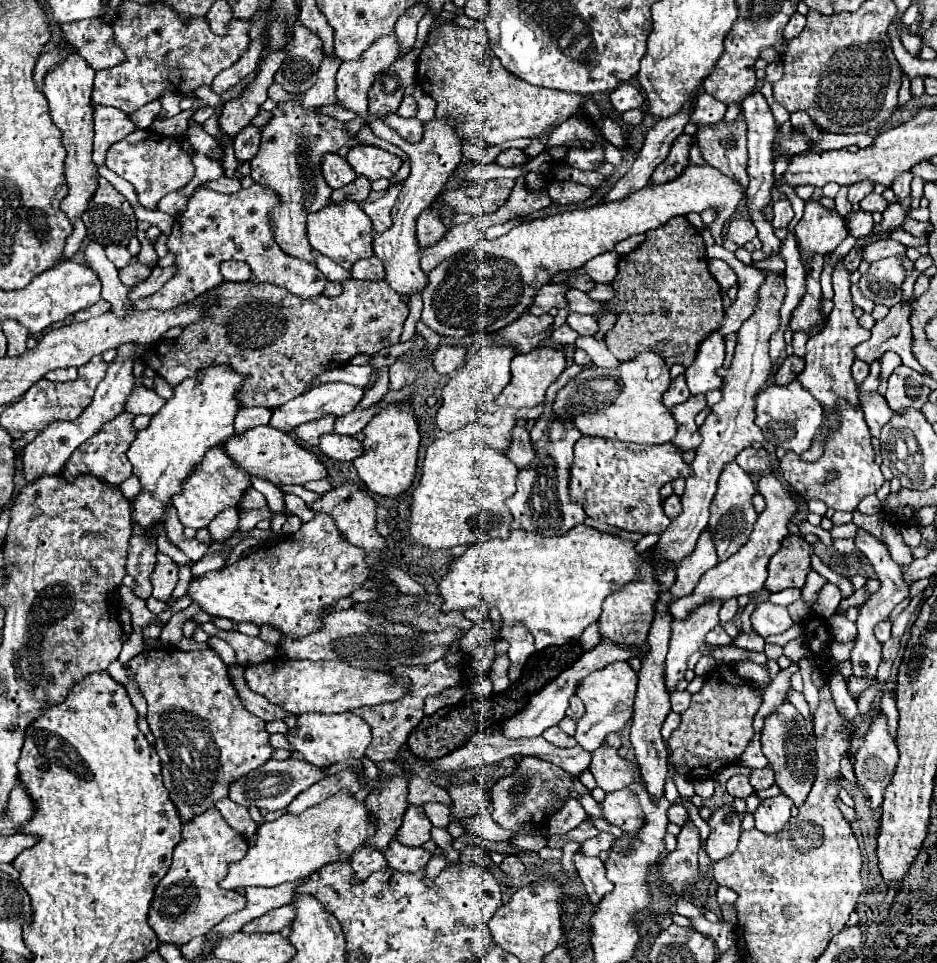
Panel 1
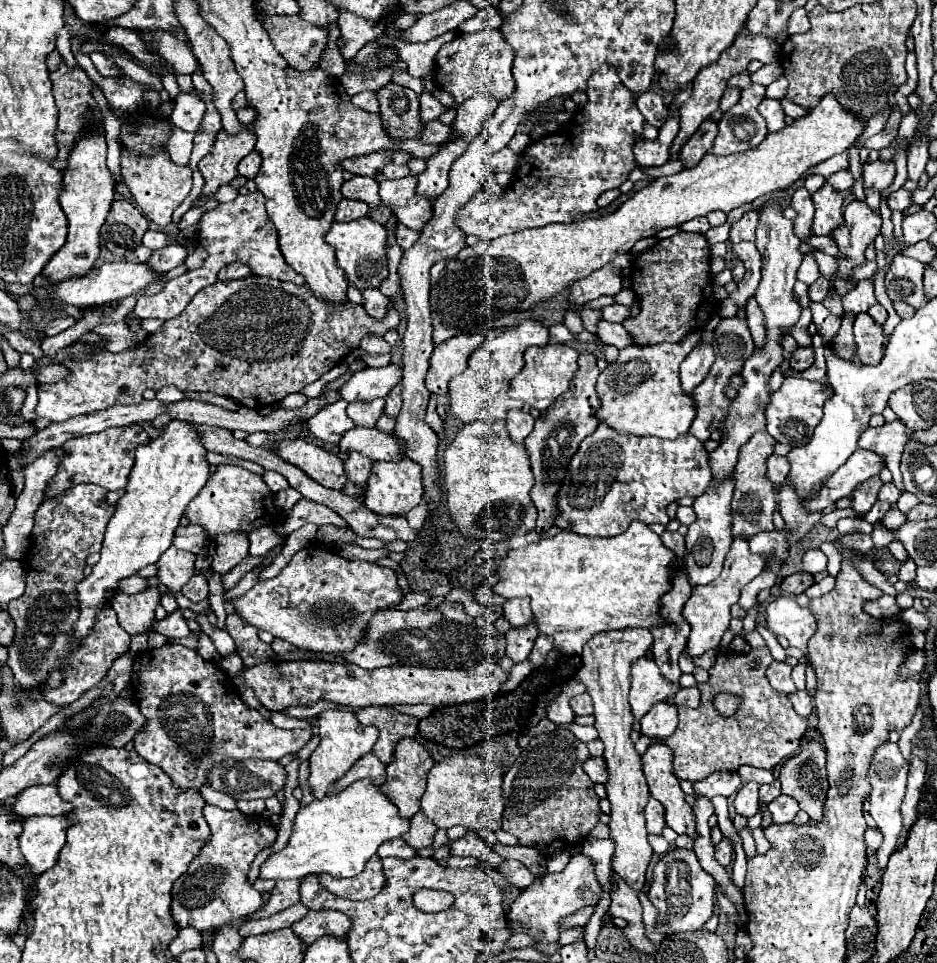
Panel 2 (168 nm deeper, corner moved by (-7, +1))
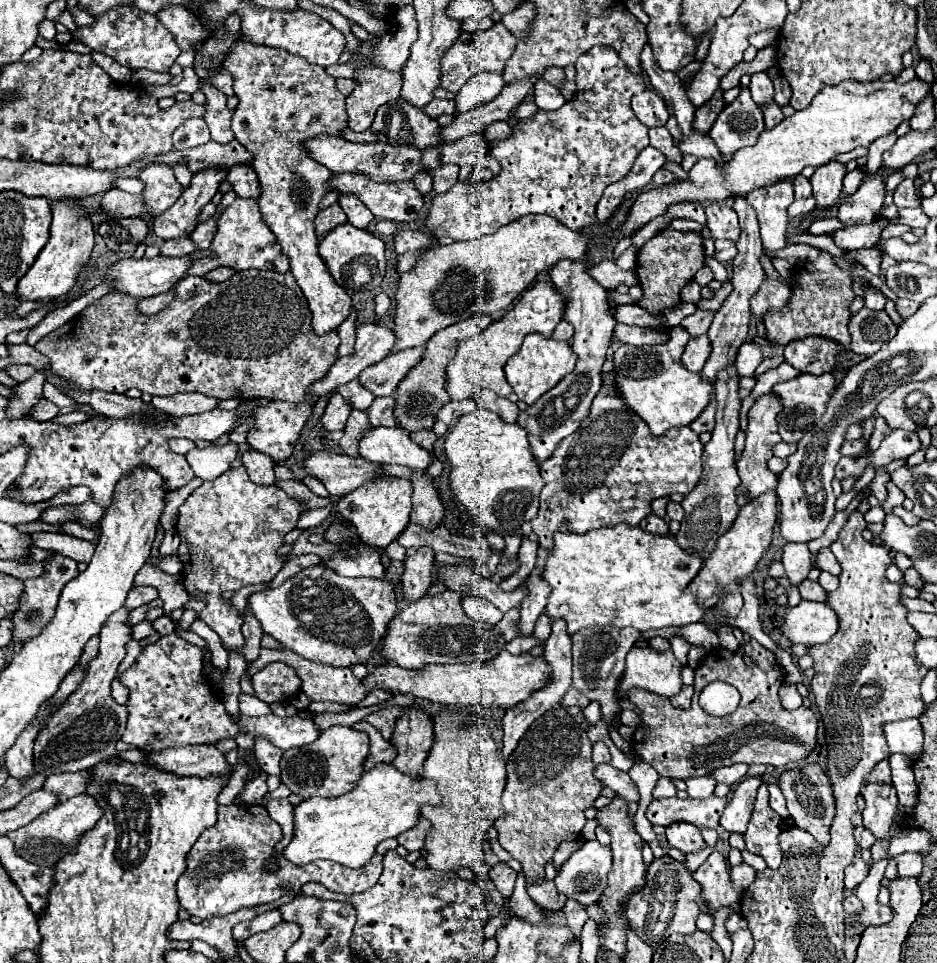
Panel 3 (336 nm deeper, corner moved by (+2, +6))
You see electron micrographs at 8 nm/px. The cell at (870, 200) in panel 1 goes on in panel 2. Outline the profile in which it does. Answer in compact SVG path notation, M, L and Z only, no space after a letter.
M901 188L901 190L897 190L897 192L893 192L891 196L889 196L889 208L891 210L907 210L911 204L913 204L913 200L911 200L911 192L909 190L905 190L905 188Z

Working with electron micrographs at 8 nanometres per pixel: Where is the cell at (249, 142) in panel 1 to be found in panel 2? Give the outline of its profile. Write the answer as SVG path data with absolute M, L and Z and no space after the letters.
M253 150L247 158L243 158L239 162L239 174L245 176L247 180L253 180L257 176L257 172L259 172L259 166L261 166L261 156Z

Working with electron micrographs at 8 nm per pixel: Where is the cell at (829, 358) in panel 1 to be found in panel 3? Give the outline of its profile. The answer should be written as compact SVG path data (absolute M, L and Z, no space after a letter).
M872 177L864 181L858 191L846 197L838 205L838 221L842 225L868 225L878 219L882 201L884 201L884 181L880 177Z

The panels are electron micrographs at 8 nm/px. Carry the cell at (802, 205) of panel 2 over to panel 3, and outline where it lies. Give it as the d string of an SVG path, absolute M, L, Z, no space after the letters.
M796 175L794 177L794 197L796 199L806 199L812 195L812 187L810 187L810 181L802 175Z

